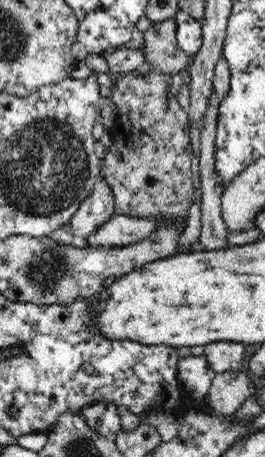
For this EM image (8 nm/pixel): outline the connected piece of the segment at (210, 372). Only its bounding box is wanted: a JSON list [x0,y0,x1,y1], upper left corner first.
[177,354,216,401]

